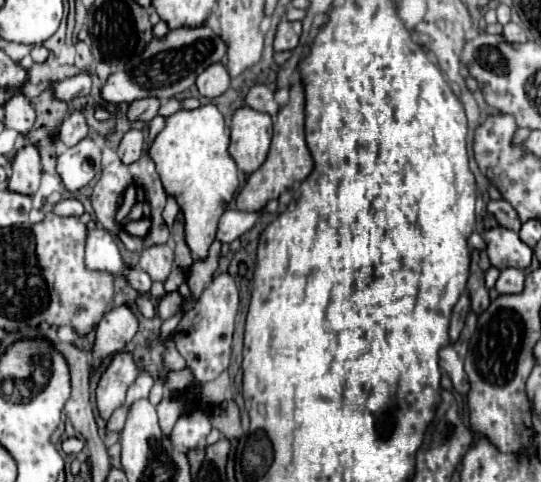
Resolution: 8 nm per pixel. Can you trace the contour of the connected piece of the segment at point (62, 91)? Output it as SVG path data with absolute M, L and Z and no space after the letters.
M82 71L74 77L68 77L60 83L56 83L54 87L54 93L58 99L62 101L70 101L74 97L80 97L80 95L88 95L90 93L90 87L92 87L92 77L88 71Z

